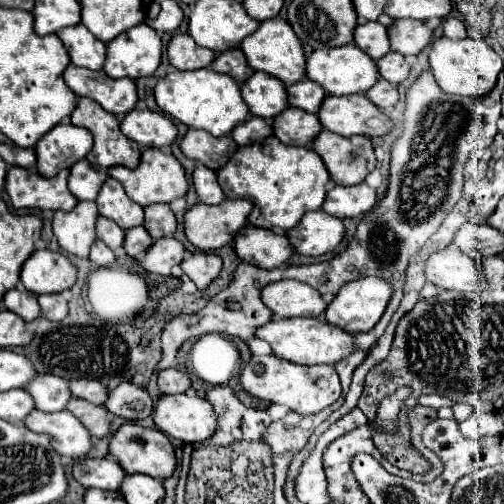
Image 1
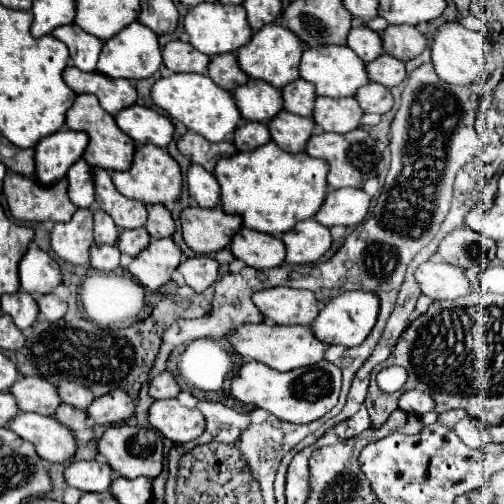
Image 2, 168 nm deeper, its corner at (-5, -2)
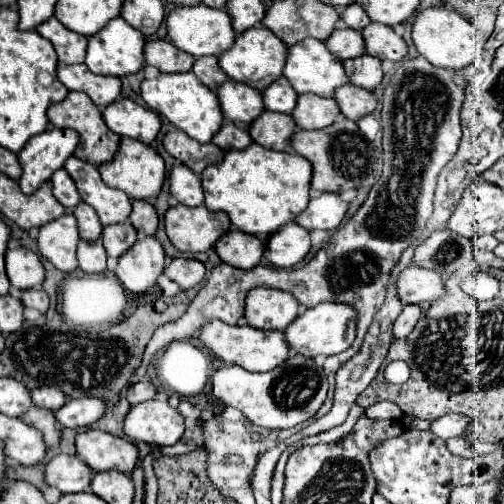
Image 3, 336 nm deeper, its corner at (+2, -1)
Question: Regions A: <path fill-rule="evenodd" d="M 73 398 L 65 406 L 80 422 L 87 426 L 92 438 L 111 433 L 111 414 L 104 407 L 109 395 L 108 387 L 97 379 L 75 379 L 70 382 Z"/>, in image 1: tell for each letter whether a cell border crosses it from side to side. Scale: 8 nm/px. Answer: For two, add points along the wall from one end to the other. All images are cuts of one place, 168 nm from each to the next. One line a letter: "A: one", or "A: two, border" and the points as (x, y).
A: two, border (73, 398), (76, 396), (94, 404), (103, 405)

